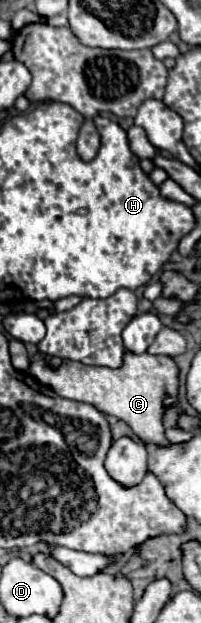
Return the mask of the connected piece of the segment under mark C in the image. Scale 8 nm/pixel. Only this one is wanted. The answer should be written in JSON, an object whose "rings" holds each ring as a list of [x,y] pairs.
{"rings":[[[125,353],[123,367],[109,369],[109,367],[91,367],[75,361],[63,361],[63,365],[53,371],[43,355],[37,355],[29,367],[29,373],[43,385],[51,387],[59,397],[73,399],[81,403],[91,403],[105,415],[115,415],[117,419],[125,421],[133,433],[145,445],[169,447],[171,441],[165,437],[163,413],[165,405],[163,399],[167,395],[177,397],[179,389],[179,367],[171,357],[165,355],[149,355],[149,353]]]}

